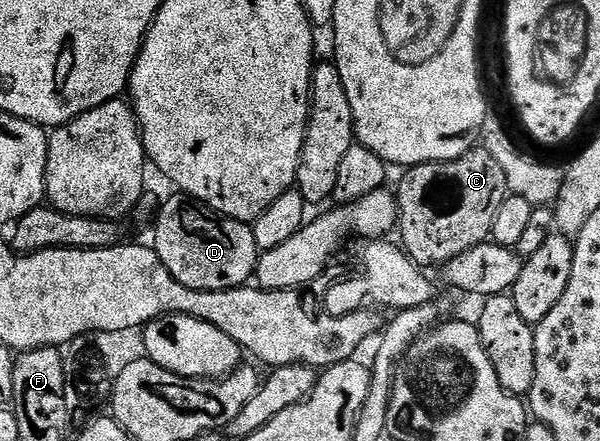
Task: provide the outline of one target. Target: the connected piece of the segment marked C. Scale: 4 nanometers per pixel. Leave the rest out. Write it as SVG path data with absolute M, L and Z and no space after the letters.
M482 146L474 147L467 154L454 160L440 160L434 164L416 164L404 173L401 185L395 188L397 197L397 228L401 232L400 247L420 266L444 266L451 258L459 258L467 250L486 243L492 237L495 214L510 195L507 177L491 154Z

